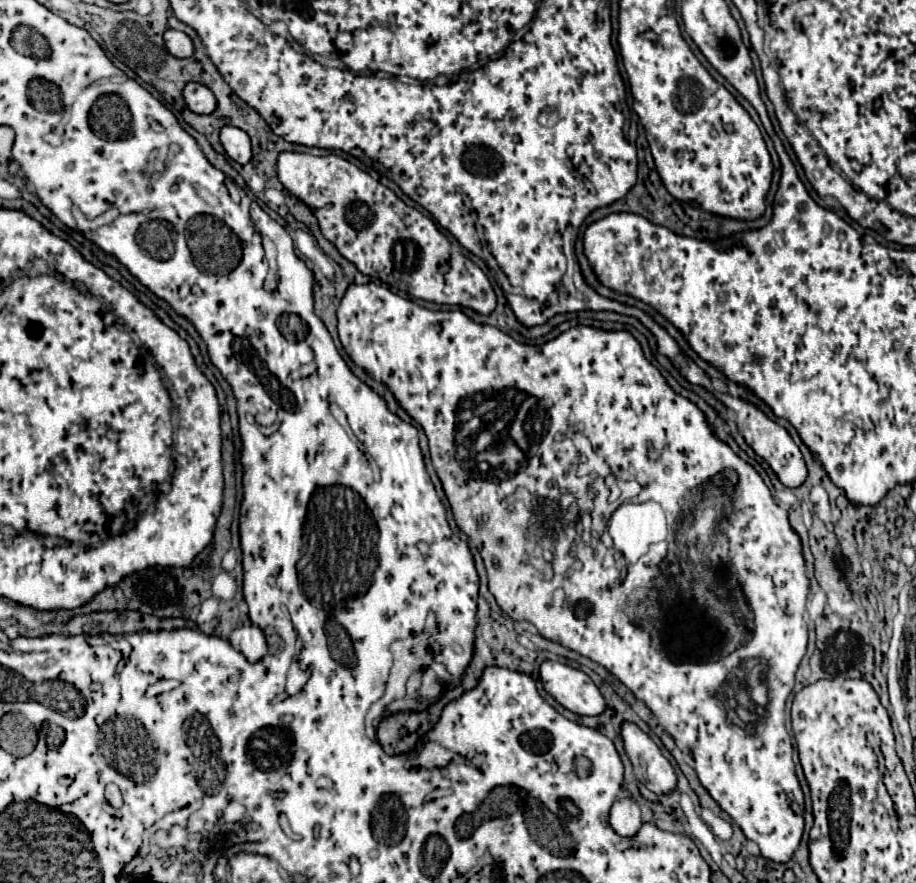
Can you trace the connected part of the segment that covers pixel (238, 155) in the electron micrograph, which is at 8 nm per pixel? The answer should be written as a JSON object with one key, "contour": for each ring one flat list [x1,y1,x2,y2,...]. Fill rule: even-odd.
{"contour":[[235,126,221,128,221,144,231,160,239,164,247,164,251,160,251,142,241,128]]}

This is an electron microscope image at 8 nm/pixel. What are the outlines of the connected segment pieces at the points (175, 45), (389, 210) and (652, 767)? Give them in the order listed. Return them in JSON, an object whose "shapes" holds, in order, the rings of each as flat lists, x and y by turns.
{"shapes":[[[167,30,165,32,165,46,175,58,189,58,193,54,193,42,187,34,179,30]],[[281,152,277,158,279,182,305,206,313,210,319,220,323,236,335,244,339,254,347,258,365,276,377,278,393,288,405,290,411,296,435,304,465,306,477,314,491,314,495,310,495,292,483,274,483,270,459,252,451,250,449,240,437,230,433,220,423,216,419,210,407,206,399,200,387,186,373,180,367,172,359,170,355,164,341,156,313,156,305,152]],[[633,722,621,724,621,738,633,764,635,778,655,794,671,792,677,784,677,776,659,746]]]}

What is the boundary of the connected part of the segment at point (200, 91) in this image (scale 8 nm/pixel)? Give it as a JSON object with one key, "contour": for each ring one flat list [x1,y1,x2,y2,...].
{"contour":[[189,82,183,88,183,98,187,102,187,108,195,114,211,114,217,106,217,100,209,88,197,82]]}

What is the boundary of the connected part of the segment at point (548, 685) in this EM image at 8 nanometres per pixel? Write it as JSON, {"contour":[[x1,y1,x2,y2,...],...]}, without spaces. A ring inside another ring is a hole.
{"contour":[[545,660,539,674,545,692,573,714,597,716,605,710,603,696,585,672,561,662]]}

